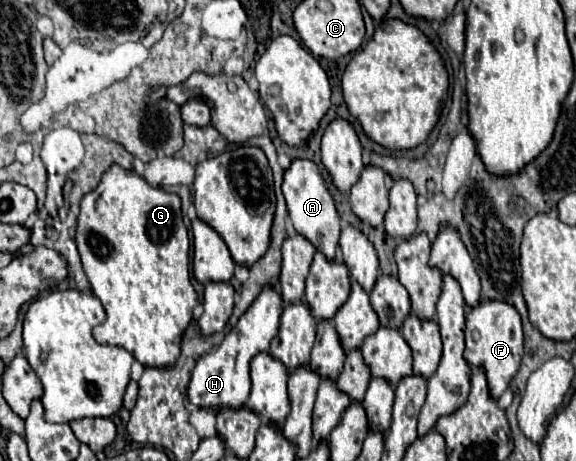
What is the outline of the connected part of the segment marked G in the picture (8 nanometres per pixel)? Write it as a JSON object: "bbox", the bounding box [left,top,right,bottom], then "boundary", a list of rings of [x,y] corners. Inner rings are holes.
{"bbox":[75,166,199,368],"boundary":[[[111,166],[111,170],[107,170],[103,174],[101,184],[81,200],[81,214],[79,214],[79,224],[77,224],[77,236],[75,236],[75,240],[77,240],[77,248],[79,248],[79,254],[81,254],[83,270],[85,270],[87,278],[89,278],[91,290],[101,300],[101,304],[103,304],[103,308],[107,312],[107,320],[93,330],[93,338],[99,344],[111,344],[111,346],[125,348],[145,368],[171,368],[171,366],[175,366],[175,362],[181,356],[181,336],[183,336],[183,332],[187,330],[187,326],[193,320],[193,306],[199,304],[197,292],[195,292],[195,288],[191,286],[191,280],[189,280],[189,234],[187,234],[187,228],[183,224],[183,218],[181,218],[181,200],[179,200],[179,196],[171,194],[171,192],[165,192],[161,188],[149,186],[133,170],[127,172],[127,170],[119,168],[119,166]]]}

